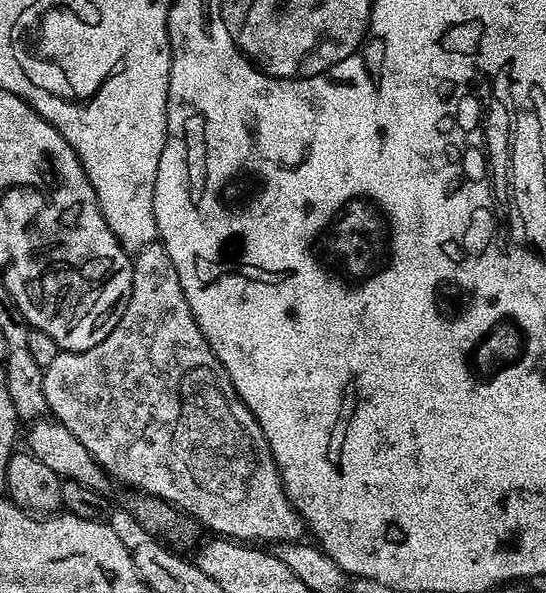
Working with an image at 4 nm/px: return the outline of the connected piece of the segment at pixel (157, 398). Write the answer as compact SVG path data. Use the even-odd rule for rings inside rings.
M156 240L151 242L145 248L141 248L133 258L133 284L131 285L131 295L129 296L129 304L125 308L125 312L121 316L121 320L117 324L117 328L113 328L113 332L109 332L109 336L105 336L105 340L101 340L101 344L93 344L93 348L89 348L85 352L69 352L64 350L57 356L57 360L53 360L53 364L49 364L43 372L45 380L45 400L47 401L47 409L50 417L55 421L65 424L65 428L69 428L69 432L73 432L73 436L77 436L77 440L81 440L81 444L85 444L85 448L89 448L89 456L93 456L93 460L97 460L97 464L101 464L106 470L108 477L114 481L119 480L121 483L131 486L130 489L139 491L140 493L153 495L155 498L163 499L172 506L178 507L183 513L190 515L204 529L211 529L212 533L220 537L228 537L232 540L242 542L256 542L259 544L276 544L278 542L294 542L302 539L305 534L305 523L300 518L299 513L295 511L295 506L288 500L287 494L284 492L283 481L280 479L279 469L276 467L275 458L272 450L269 448L268 441L261 432L261 424L258 424L256 417L253 416L249 408L237 396L237 392L233 388L233 384L229 380L229 376L225 372L225 368L221 364L221 360L217 360L217 356L213 352L213 348L209 348L209 344L205 340L205 336L201 332L201 328L197 324L197 320L193 316L193 312L189 308L189 300L185 300L185 292L181 288L181 280L177 280L177 268L173 268L173 260L169 260L169 252L165 252L162 242Z

